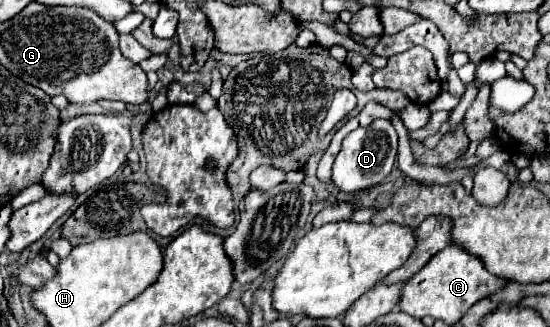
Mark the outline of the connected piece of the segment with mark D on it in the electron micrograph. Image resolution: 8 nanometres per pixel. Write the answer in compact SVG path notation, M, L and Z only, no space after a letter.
M376 120L368 128L358 128L350 132L342 140L342 150L336 156L336 162L332 166L332 184L336 190L344 194L356 194L370 190L372 186L380 184L390 172L396 162L396 150L398 150L398 134L388 120Z

